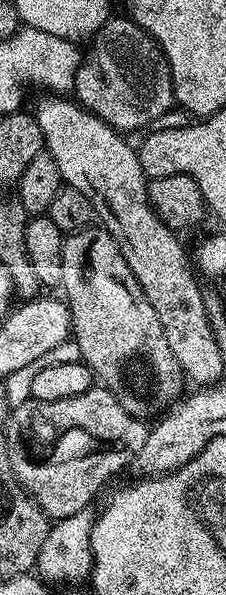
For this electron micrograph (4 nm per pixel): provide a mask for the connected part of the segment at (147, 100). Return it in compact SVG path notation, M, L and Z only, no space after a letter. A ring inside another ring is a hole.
M112 16L90 40L89 55L82 56L78 71L75 72L73 93L83 108L98 115L119 132L130 133L143 126L150 126L154 120L172 110L175 105L174 89L170 65L156 42L130 16L122 16Z

